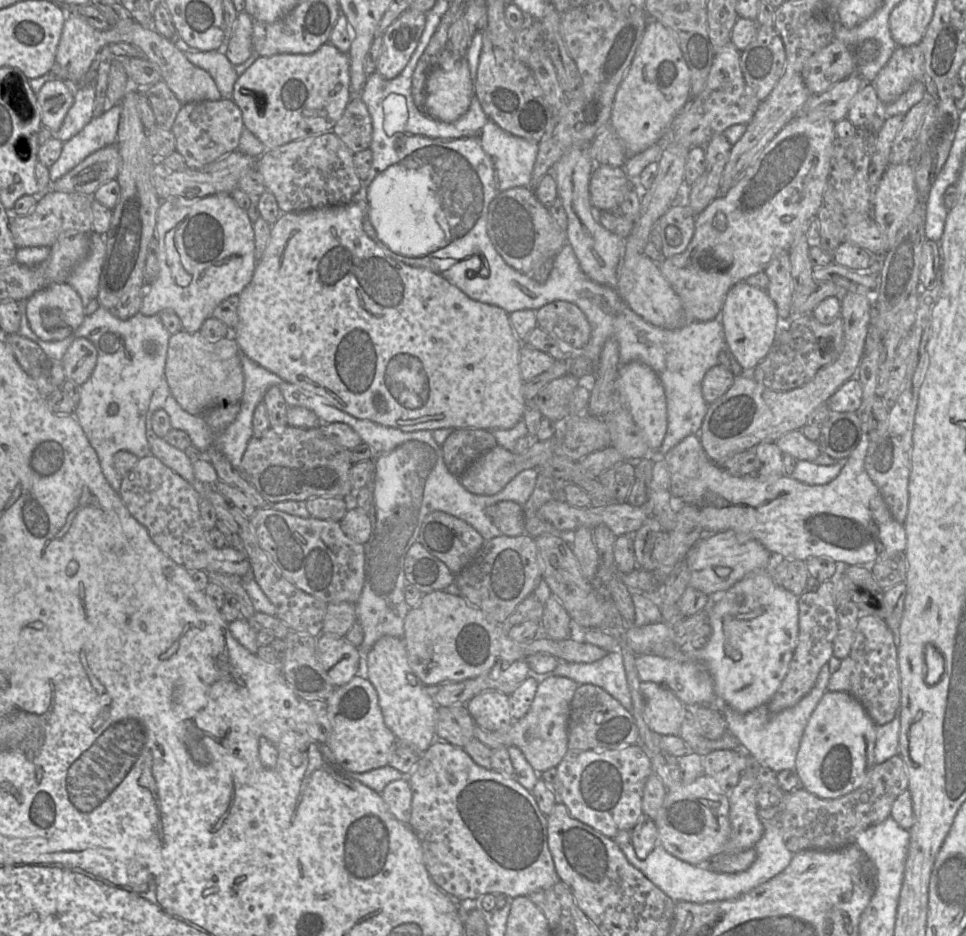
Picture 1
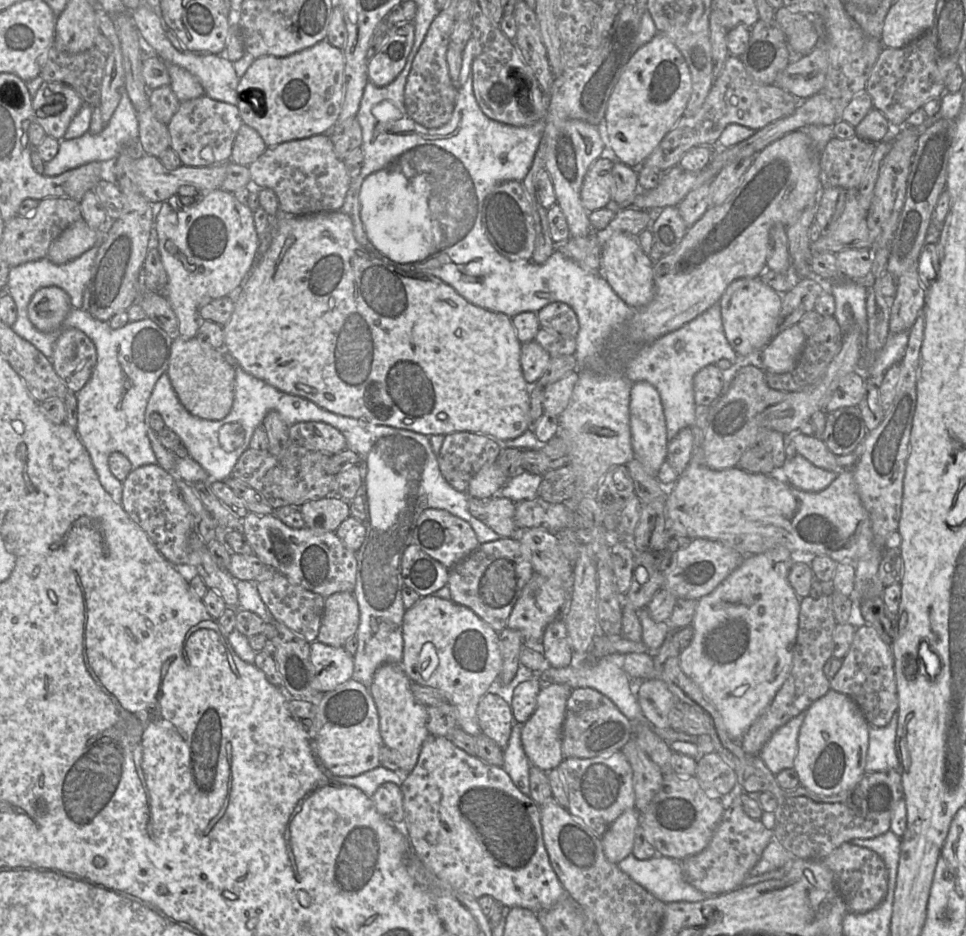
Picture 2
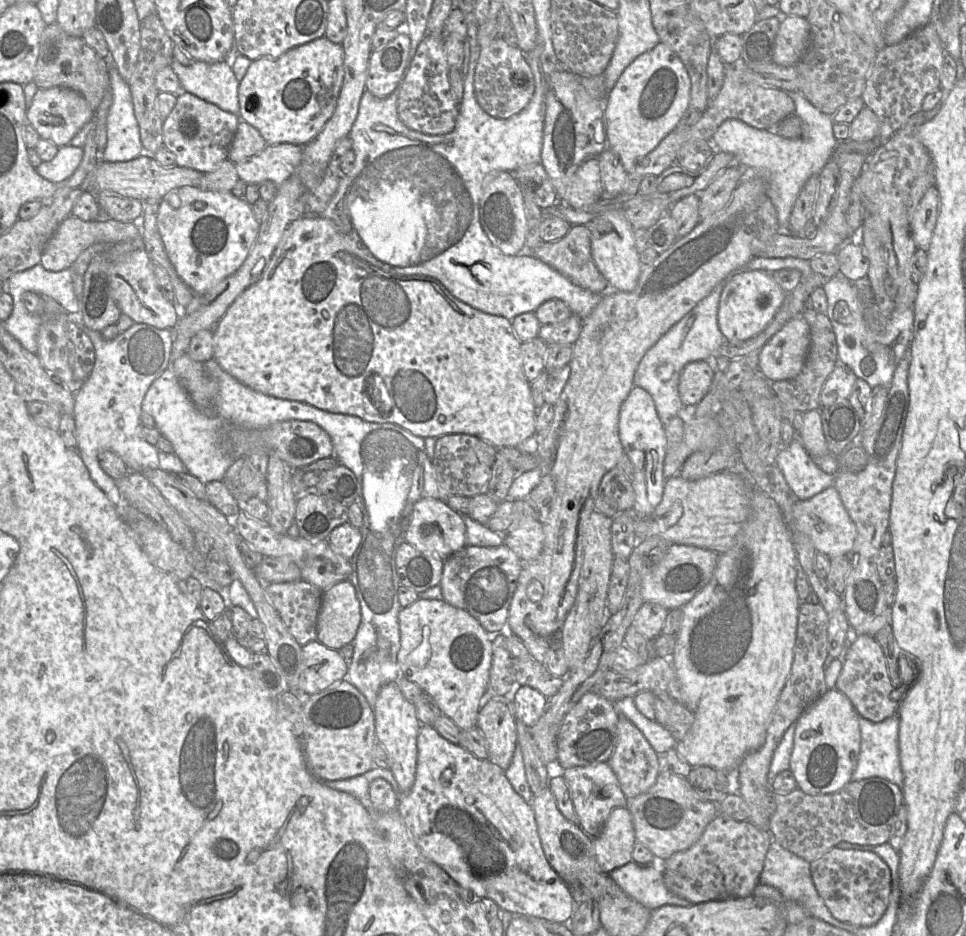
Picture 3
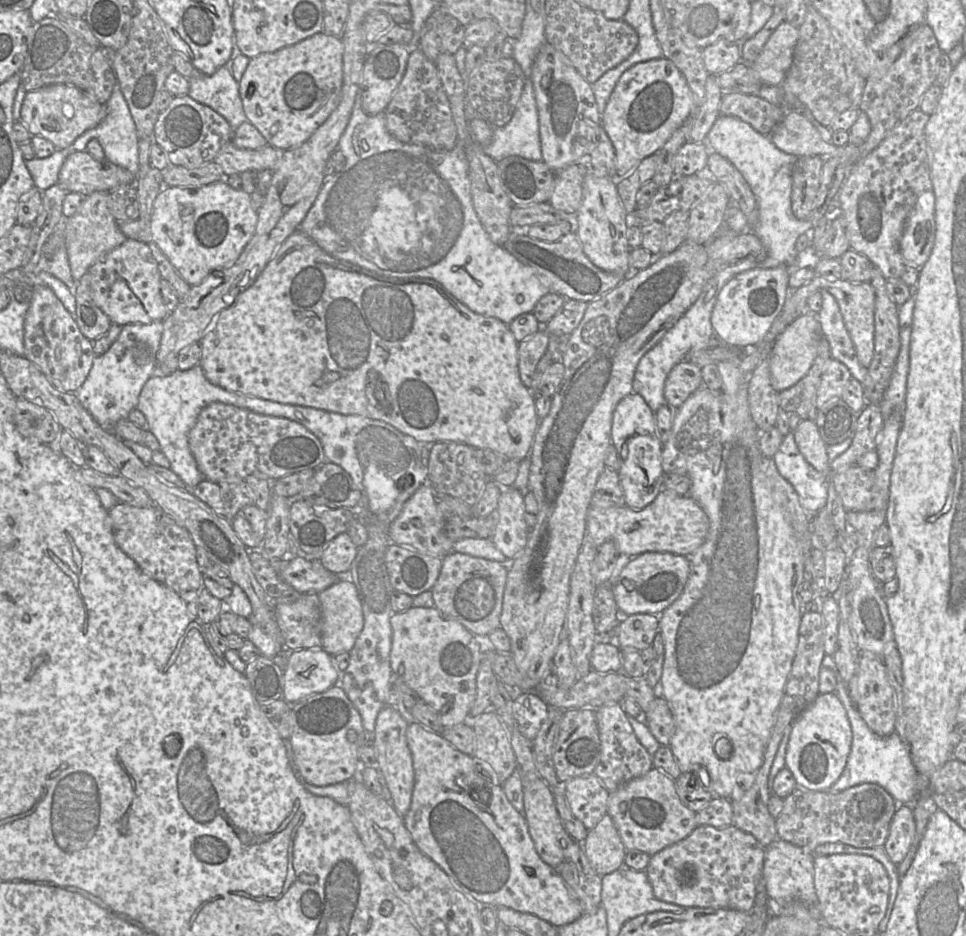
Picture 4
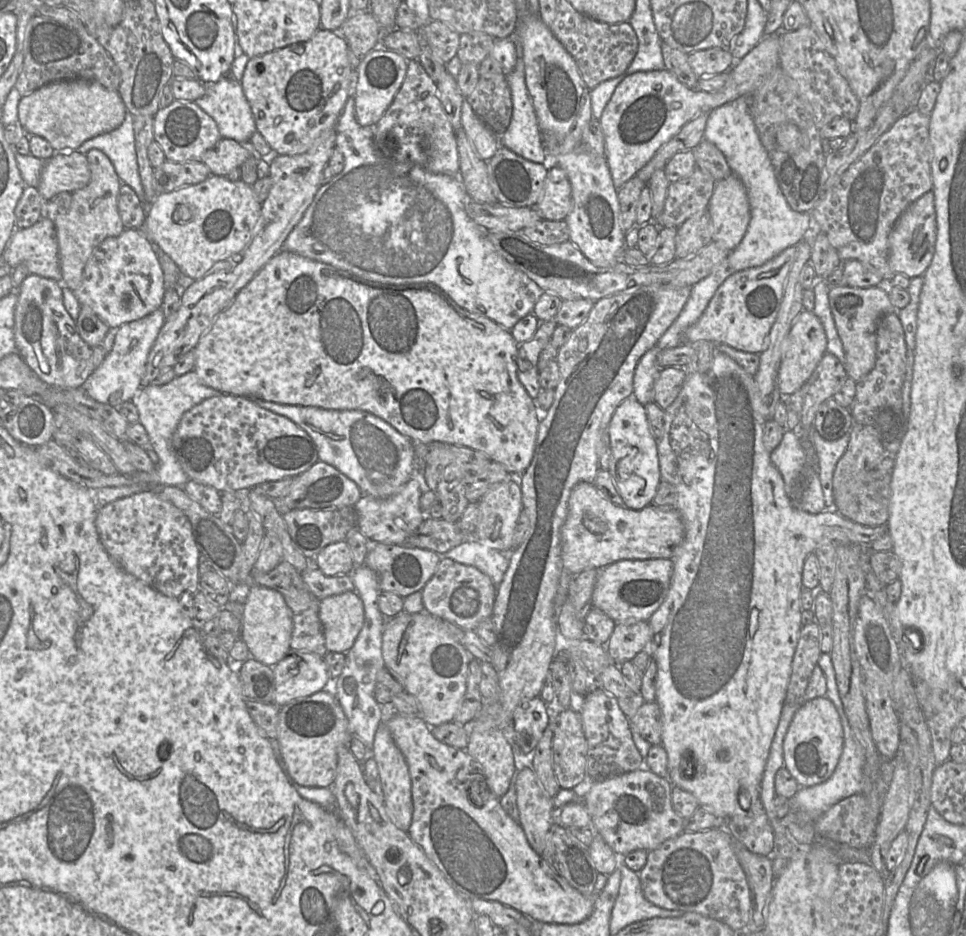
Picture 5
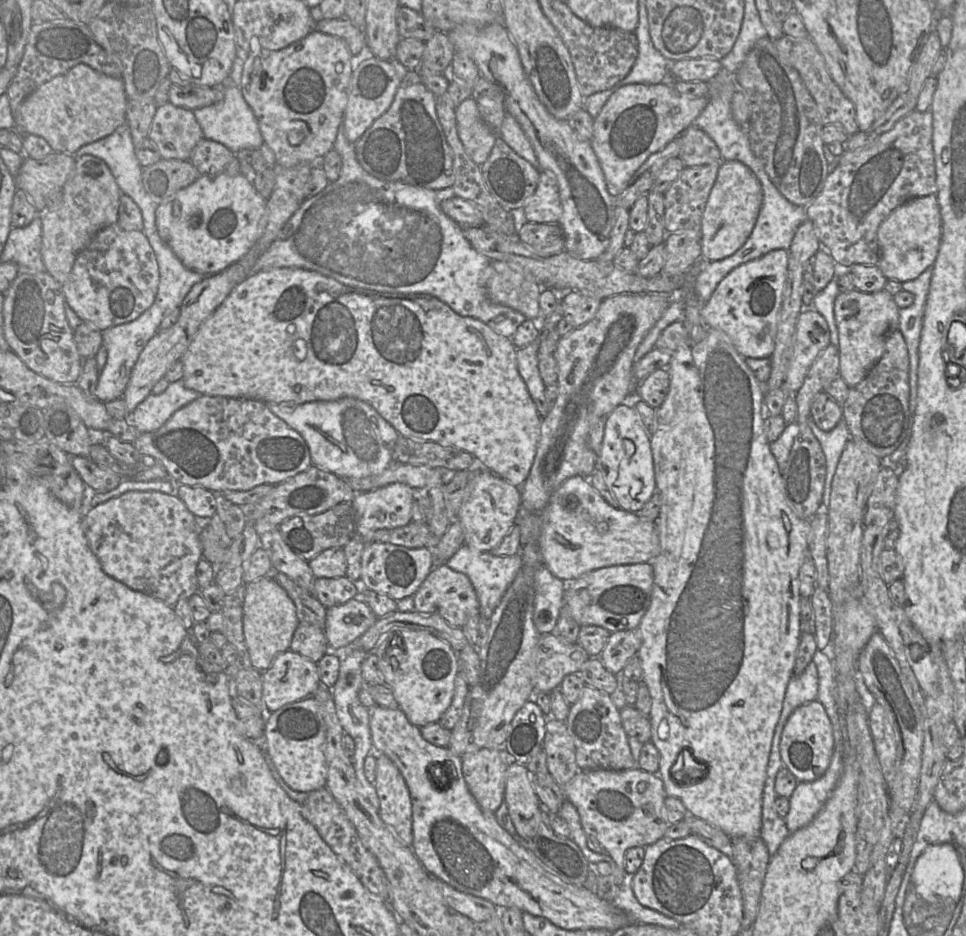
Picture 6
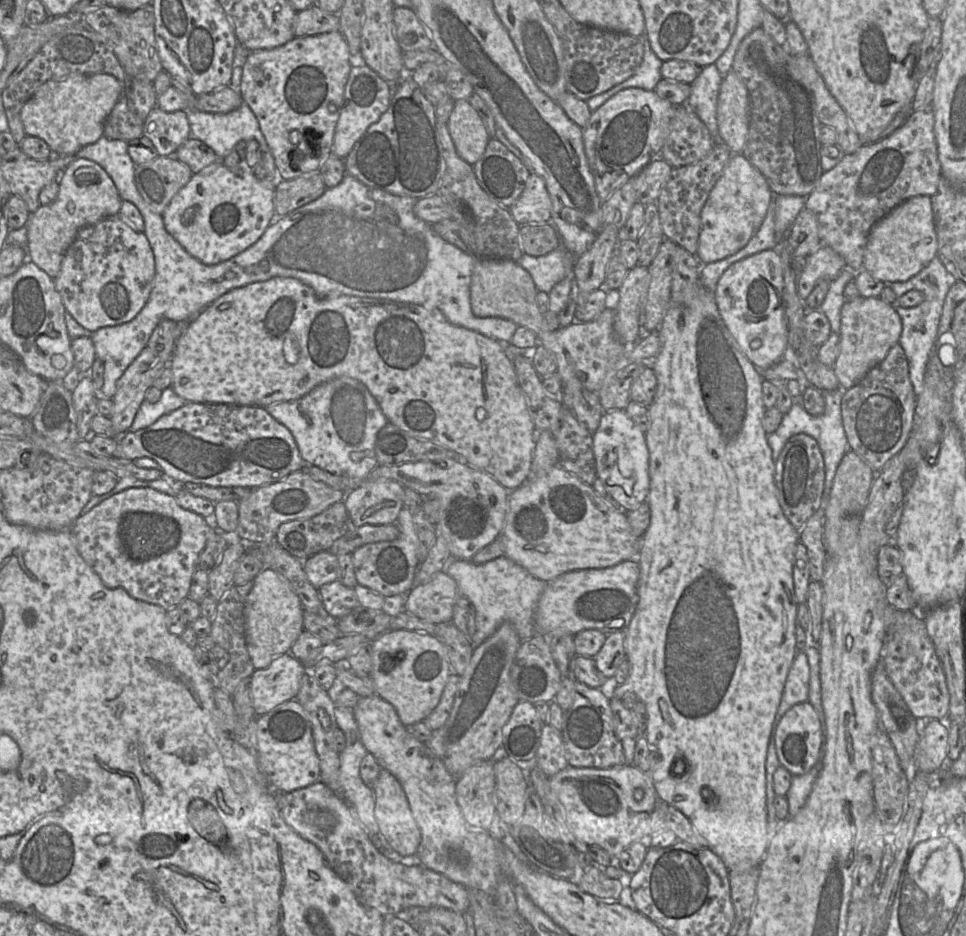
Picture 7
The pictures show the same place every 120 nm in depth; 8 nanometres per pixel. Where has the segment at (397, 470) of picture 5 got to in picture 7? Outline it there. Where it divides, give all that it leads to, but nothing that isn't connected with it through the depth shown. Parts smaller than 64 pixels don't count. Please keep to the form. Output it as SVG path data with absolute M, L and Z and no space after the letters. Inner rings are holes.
M350 377L336 378L318 385L297 400L264 408L291 432L305 465L352 479L366 479L378 466L376 438L388 419L360 381Z

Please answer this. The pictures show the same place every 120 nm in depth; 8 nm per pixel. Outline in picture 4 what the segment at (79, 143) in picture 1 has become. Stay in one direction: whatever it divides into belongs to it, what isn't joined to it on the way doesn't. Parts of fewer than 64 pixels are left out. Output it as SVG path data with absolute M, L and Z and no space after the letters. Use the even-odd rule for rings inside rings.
M116 82L111 97L106 103L105 118L96 127L92 128L92 131L93 132L90 132L89 135L93 135L92 139L97 139L100 142L104 150L105 159L107 159L115 165L129 170L131 173L135 174L137 179L137 171L139 166L139 135L135 122L130 113L129 106L124 98L124 95L120 89L118 82ZM56 149L46 158L35 157L26 161L26 167L37 189L43 192L58 183L60 169L70 152L69 149Z

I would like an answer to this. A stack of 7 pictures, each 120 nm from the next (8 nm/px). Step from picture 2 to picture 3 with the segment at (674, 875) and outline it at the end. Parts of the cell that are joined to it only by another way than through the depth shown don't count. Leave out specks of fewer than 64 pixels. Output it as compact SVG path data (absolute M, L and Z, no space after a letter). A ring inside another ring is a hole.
M655 857L651 865L630 861L611 871L609 875L626 894L649 910L656 910L664 905L692 906L690 901L668 890L661 870L662 862Z

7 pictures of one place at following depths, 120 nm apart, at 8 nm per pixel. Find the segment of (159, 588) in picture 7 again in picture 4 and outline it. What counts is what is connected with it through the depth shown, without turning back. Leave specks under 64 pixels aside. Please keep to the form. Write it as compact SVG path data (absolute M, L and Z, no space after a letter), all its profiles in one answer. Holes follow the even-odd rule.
M118 502L108 510L115 544L149 577L179 593L203 588L203 573L189 532L158 506L134 507Z

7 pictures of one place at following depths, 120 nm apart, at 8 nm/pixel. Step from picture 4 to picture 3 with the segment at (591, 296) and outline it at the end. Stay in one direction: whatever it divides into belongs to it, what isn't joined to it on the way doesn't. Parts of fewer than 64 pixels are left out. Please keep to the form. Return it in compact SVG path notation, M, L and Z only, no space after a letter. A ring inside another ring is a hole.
M572 225L569 232L560 240L542 243L531 252L537 259L546 263L571 280L574 284L597 294L605 294L609 284L595 265L591 254L590 230L586 225Z

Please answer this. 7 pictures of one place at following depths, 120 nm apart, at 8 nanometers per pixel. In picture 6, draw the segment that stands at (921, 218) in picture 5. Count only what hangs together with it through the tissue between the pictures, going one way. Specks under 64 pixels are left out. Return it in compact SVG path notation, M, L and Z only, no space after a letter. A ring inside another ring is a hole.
M936 195L912 198L895 208L877 230L878 268L887 280L900 283L914 280L932 267L941 238L941 217Z

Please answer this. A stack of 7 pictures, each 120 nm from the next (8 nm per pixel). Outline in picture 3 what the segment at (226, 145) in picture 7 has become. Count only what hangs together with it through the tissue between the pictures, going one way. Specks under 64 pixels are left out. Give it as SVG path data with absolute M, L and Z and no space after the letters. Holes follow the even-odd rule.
M173 59L170 66L180 80L182 91L239 116L239 81L229 59L214 63L194 60L189 65Z

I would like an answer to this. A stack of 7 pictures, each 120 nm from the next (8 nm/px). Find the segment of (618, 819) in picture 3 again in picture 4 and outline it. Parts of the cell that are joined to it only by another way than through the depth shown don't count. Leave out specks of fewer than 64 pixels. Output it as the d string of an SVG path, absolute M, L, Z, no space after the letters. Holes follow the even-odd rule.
M604 815L598 824L588 831L582 843L583 850L592 868L605 876L624 865L625 849L619 833L609 815Z

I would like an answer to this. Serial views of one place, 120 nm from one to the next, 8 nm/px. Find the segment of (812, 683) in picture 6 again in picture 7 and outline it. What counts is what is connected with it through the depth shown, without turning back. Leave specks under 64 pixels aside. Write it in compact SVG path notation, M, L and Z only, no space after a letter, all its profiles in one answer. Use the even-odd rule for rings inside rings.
M798 651L789 669L782 696L772 726L772 735L775 737L776 727L781 716L794 705L807 702L809 697L810 667L808 657L804 651Z

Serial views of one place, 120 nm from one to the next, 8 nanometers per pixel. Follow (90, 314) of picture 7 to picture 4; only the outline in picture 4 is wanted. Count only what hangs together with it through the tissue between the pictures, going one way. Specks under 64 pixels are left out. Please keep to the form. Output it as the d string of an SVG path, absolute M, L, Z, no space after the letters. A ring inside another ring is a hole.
M127 238L90 268L92 297L96 305L120 326L163 321L169 314L161 295L161 275L148 244Z

